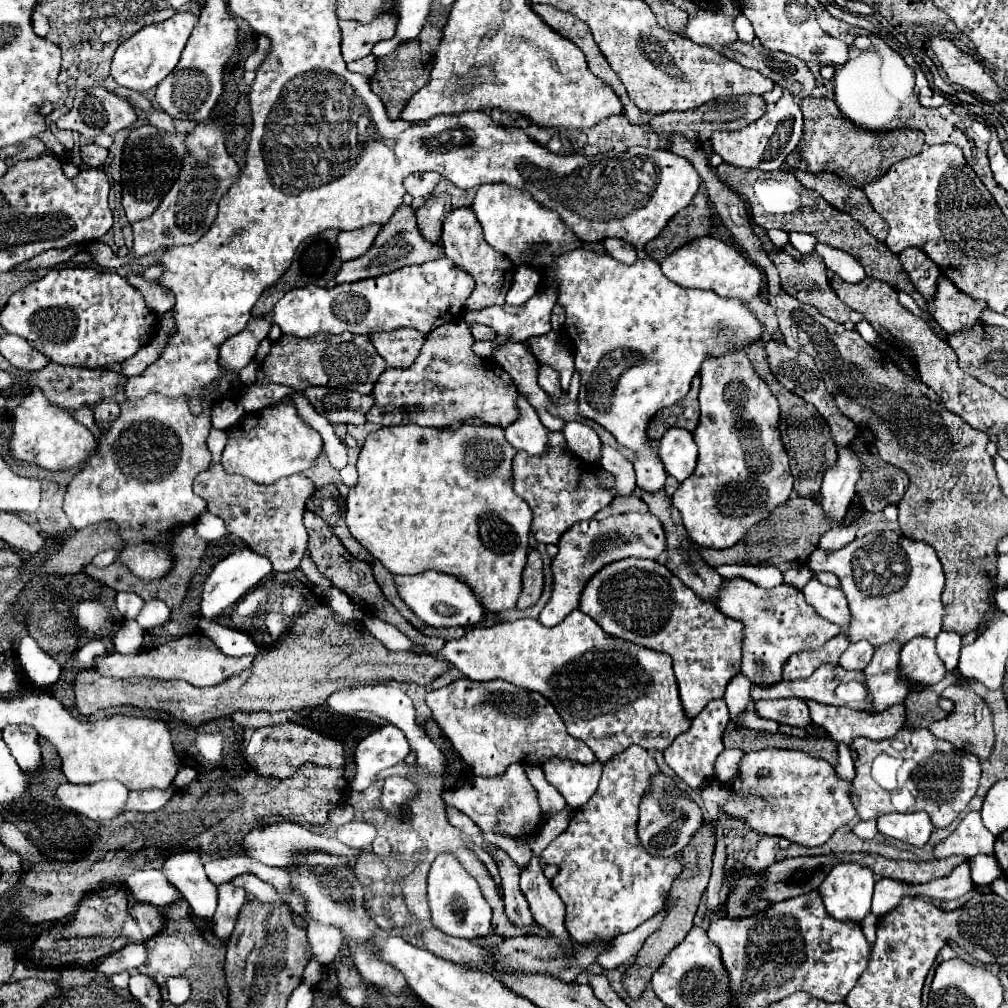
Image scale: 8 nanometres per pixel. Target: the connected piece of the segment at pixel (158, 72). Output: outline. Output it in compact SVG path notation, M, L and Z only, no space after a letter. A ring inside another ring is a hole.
M184 11L184 13L172 15L170 19L166 19L162 23L146 25L140 31L136 31L130 39L120 43L120 47L116 49L116 55L112 59L112 69L110 69L112 79L122 87L128 87L128 89L140 91L140 93L156 87L176 67L180 53L198 19L199 16L190 11Z

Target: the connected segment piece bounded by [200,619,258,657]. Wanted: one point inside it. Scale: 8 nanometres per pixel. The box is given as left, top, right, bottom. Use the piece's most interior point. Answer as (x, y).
(235, 643)

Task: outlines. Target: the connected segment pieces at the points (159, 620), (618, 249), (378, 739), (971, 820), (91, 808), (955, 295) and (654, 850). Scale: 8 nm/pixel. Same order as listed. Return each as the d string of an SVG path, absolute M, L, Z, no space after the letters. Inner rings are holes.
M160 599L148 601L144 605L144 609L140 611L140 615L136 617L138 625L142 629L154 629L154 627L162 627L170 621L170 609L168 605L164 605Z
M604 239L604 247L608 251L610 257L614 257L616 261L622 263L634 263L636 257L636 247L632 247L630 243L624 243L622 239Z
M384 725L382 729L366 735L356 747L356 767L358 773L350 781L351 791L364 791L376 779L376 775L410 753L410 745L404 733L394 725Z
M970 811L960 825L944 841L934 845L934 859L944 859L950 855L964 855L972 859L974 855L994 853L994 835L984 827L978 811Z
M66 781L56 789L56 797L64 807L86 815L96 823L118 817L124 811L128 793L128 787L120 781L98 781L92 785L76 785Z
M944 275L938 277L938 289L932 299L932 317L946 333L972 327L976 321L980 321L980 311L984 307L984 303L964 295L964 291L950 283L950 279L944 279Z
M658 771L656 775L650 777L650 789L642 797L642 803L640 803L638 835L640 835L640 841L642 841L644 849L648 853L652 853L652 855L660 855L660 857L678 855L692 841L694 831L698 831L700 823L704 821L702 819L702 809L692 799L688 799L688 789L684 789L682 785L684 783L678 777L666 775L662 771ZM668 791L674 791L676 803L674 803L674 807L670 811L664 811L662 809L662 799L670 799Z

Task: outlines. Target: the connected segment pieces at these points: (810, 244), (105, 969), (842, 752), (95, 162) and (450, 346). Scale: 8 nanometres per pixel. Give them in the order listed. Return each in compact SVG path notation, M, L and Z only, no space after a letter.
M788 233L790 243L800 251L800 253L812 253L816 247L816 237L808 233Z
M130 943L130 945L122 947L120 951L108 955L104 961L100 961L98 967L96 967L96 971L100 971L102 975L110 977L114 973L140 967L146 961L146 957L148 957L146 943Z
M836 743L836 745L838 745L838 755L840 755L840 761L838 761L836 773L838 773L842 779L852 781L852 779L854 779L854 763L852 763L850 749L848 749L846 743Z
M90 143L90 145L86 145L86 147L80 149L80 155L82 155L82 161L84 161L88 167L100 169L100 167L106 163L108 151L106 151L104 147L98 147L96 143Z
M462 319L432 331L412 367L404 371L386 369L378 377L374 385L376 405L368 411L368 421L378 425L414 423L436 429L472 423L472 419L502 429L512 425L520 413L516 407L518 389L512 377L494 359L478 357L472 351L472 345L474 339L470 327Z

